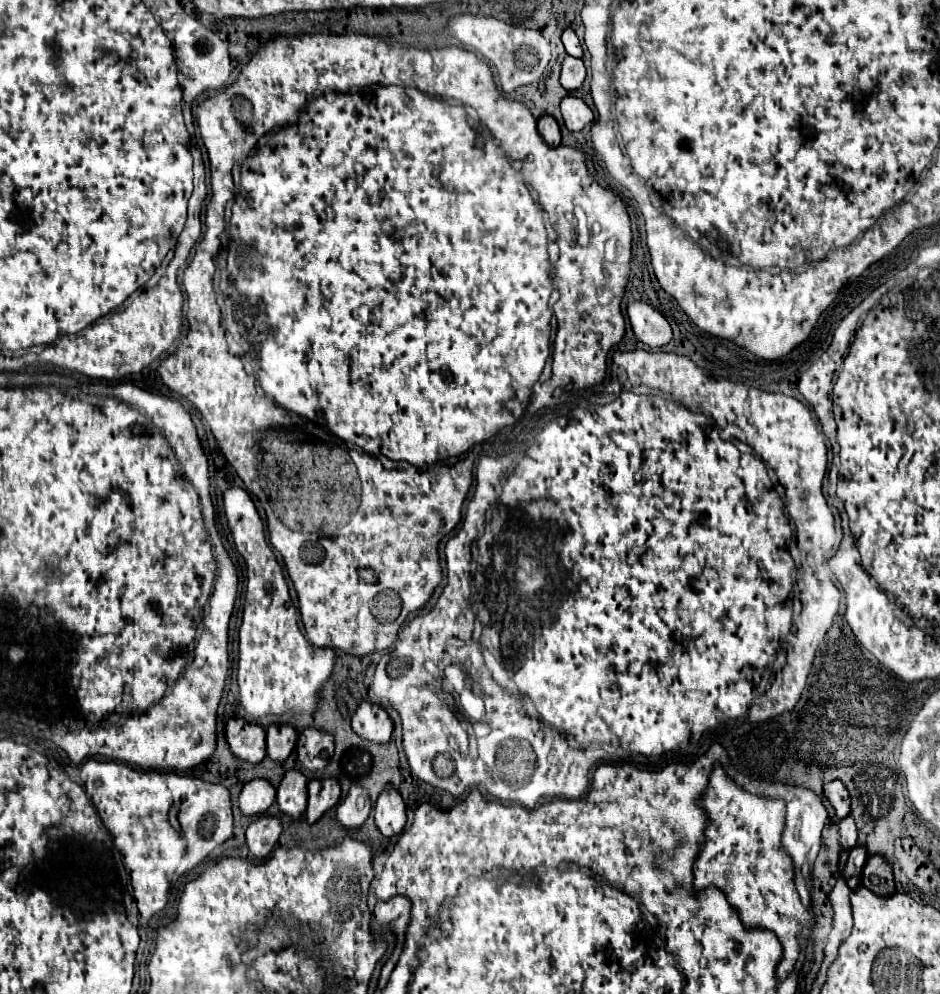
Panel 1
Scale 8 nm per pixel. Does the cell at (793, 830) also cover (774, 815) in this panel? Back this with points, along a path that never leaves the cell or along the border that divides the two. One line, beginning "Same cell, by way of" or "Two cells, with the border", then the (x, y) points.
Two cells, with the border (755, 796), (784, 801), (785, 825), (784, 830), (781, 832), (781, 848), (785, 850), (785, 854), (788, 854), (789, 858), (792, 858)

